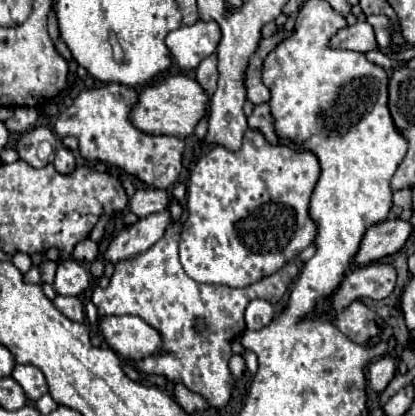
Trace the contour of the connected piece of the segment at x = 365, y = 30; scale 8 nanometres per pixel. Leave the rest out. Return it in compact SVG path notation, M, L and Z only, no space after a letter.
M357 21L355 25L341 29L333 39L331 39L331 47L335 49L351 49L351 51L373 51L379 49L377 47L377 39L375 33L371 31L371 25L365 21Z

